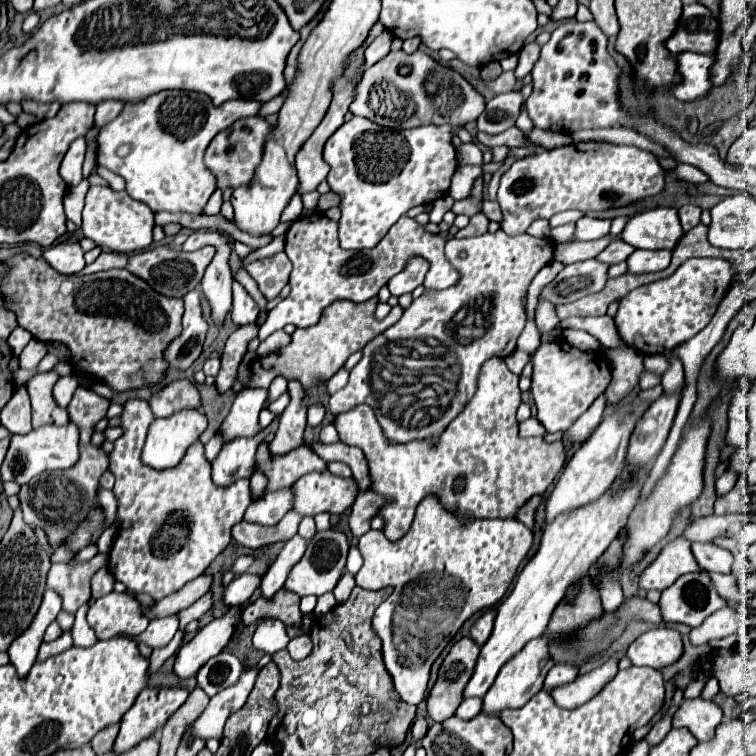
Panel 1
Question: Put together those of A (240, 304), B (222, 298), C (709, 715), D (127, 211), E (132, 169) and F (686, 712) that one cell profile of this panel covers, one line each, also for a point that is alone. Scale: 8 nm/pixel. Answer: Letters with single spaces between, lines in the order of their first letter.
A
B
C F
D
E

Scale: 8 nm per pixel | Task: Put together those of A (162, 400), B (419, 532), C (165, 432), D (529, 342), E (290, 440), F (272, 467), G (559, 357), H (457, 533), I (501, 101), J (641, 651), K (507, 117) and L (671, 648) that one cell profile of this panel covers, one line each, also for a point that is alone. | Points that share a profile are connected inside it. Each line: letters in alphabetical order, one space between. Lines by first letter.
A
B H
C
D
E
F
G
I K
J L

